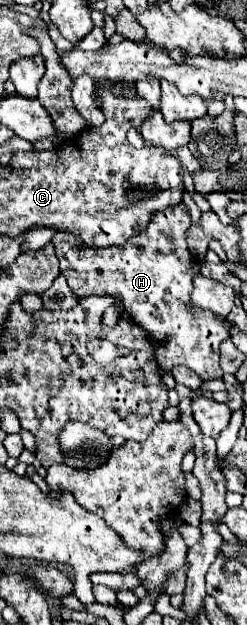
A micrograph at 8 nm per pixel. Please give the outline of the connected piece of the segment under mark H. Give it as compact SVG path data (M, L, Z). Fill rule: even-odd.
M179 203L153 213L149 227L125 245L105 249L85 247L69 231L57 233L53 237L53 245L61 261L61 273L77 299L109 293L123 301L131 319L145 329L147 339L155 339L151 345L161 373L169 373L177 365L185 365L197 371L203 381L221 379L219 345L229 337L229 325L223 317L213 315L211 311L191 307L189 295L193 291L193 277L201 273L201 267L185 243L185 231L189 227L189 209L185 203ZM121 249L127 249L131 263L121 265L121 261L113 263L113 259L109 259L111 253L119 255Z

